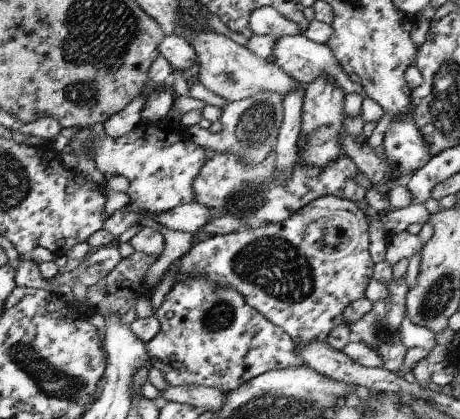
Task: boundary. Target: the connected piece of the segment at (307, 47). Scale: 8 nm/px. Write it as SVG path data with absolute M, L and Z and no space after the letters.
M302 34L292 36L282 36L274 41L274 49L272 49L272 57L274 57L273 63L280 65L280 69L284 73L288 73L292 79L300 81L302 85L312 83L312 79L330 79L334 85L338 85L338 89L342 91L343 95L348 93L356 93L361 98L365 96L364 89L357 84L352 83L349 80L348 75L342 71L338 59L334 57L334 53L328 49L325 44L313 43L309 39L306 39Z

